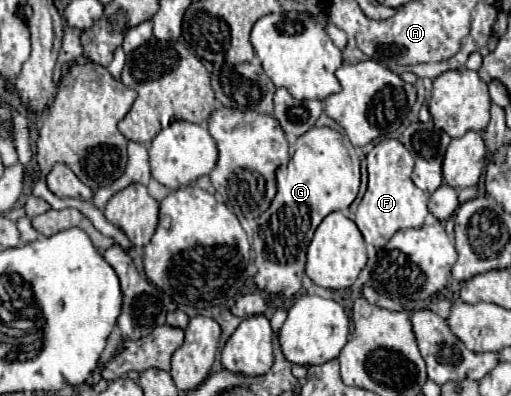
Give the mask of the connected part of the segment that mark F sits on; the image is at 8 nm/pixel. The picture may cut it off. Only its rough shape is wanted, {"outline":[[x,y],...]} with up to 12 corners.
{"outline":[[395,140],[367,154],[367,192],[355,222],[383,248],[425,222],[429,194]]}

